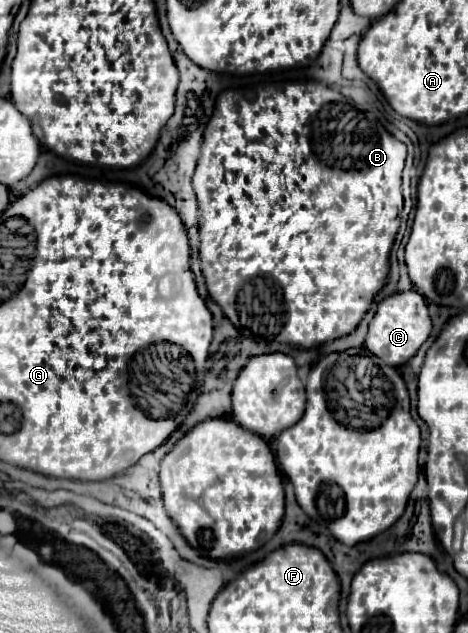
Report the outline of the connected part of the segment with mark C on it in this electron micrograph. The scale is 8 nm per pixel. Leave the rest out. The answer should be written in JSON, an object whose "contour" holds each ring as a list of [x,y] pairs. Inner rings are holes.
{"contour":[[[415,290],[397,292],[379,302],[377,312],[369,324],[369,334],[367,334],[365,346],[371,354],[381,358],[385,364],[401,366],[409,358],[415,356],[415,352],[429,338],[429,334],[431,334],[431,318],[427,312],[425,298]]]}

